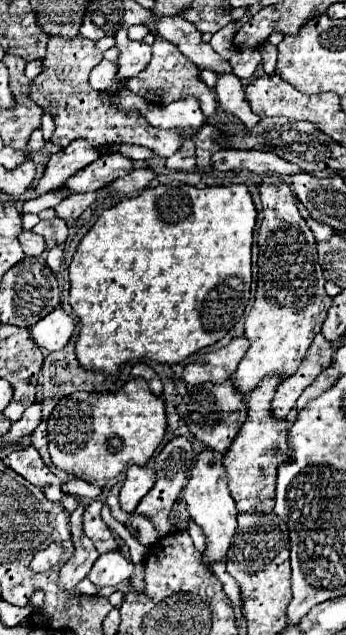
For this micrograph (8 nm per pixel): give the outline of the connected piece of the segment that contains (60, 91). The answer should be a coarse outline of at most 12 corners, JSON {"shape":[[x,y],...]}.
{"shape":[[51,38],[31,98],[55,118],[53,144],[127,142],[161,158],[177,130],[107,106],[87,82],[93,40]]}

